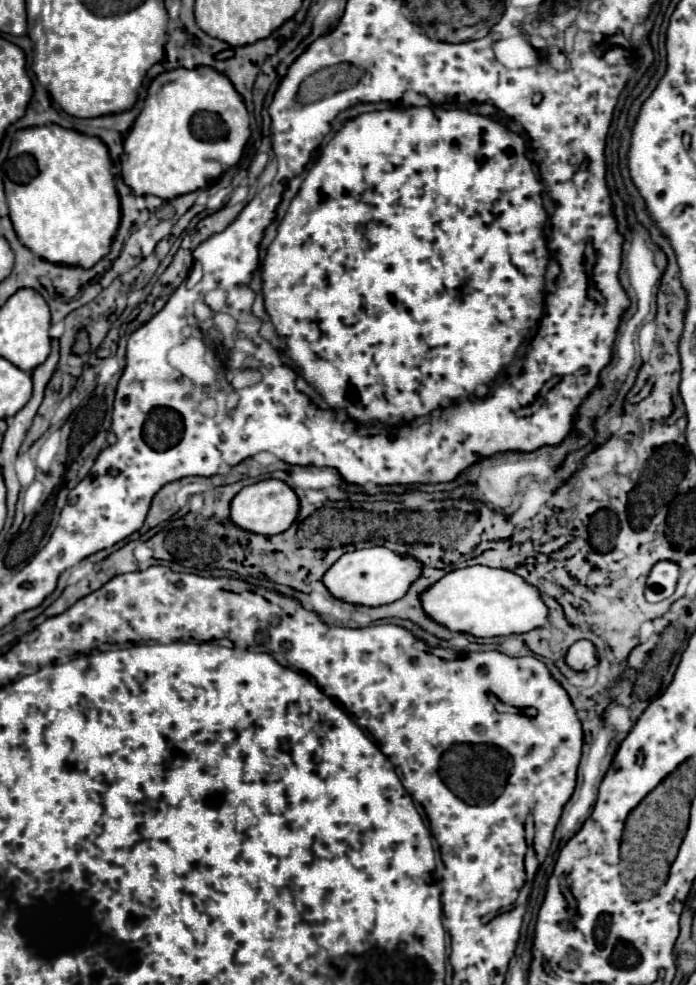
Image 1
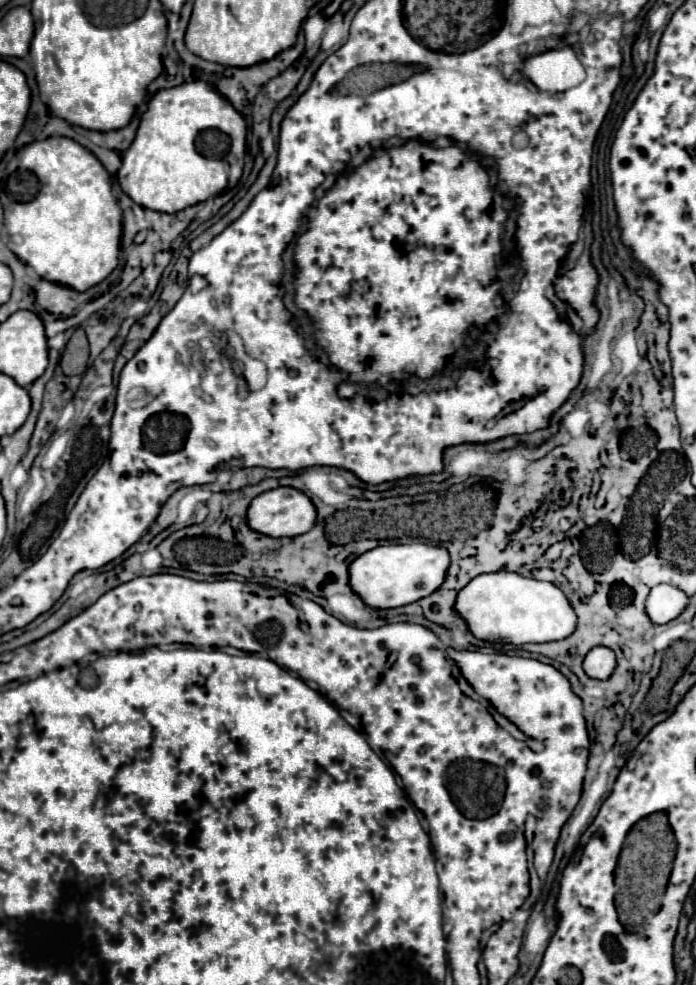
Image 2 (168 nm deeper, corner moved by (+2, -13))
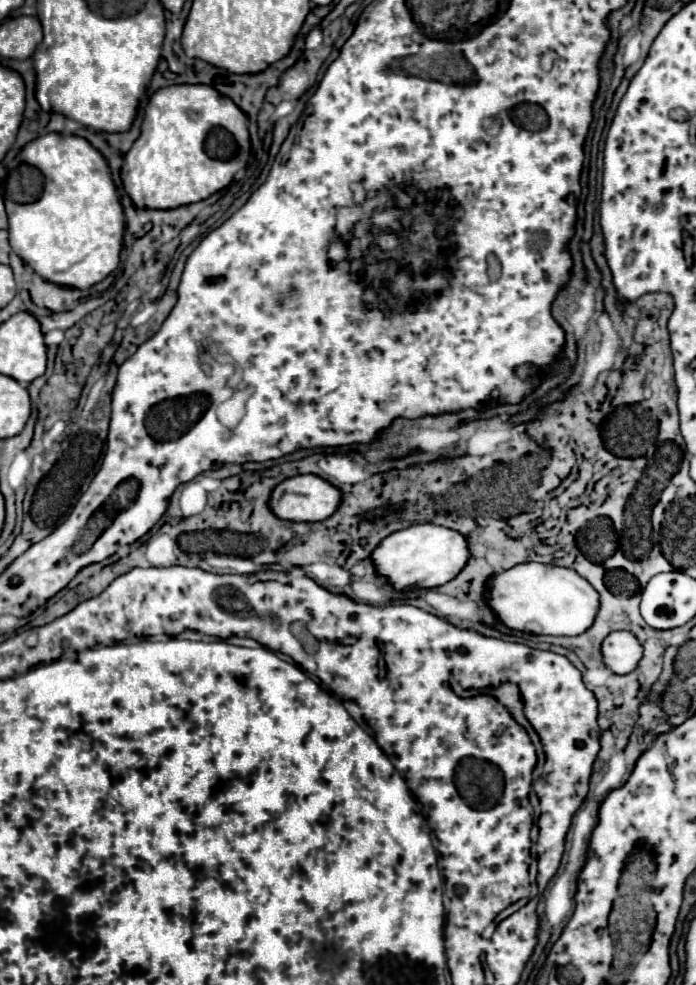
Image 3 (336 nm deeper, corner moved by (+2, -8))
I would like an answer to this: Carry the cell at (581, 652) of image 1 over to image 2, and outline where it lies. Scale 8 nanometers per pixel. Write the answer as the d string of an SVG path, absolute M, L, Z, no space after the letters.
M598 646L592 648L586 658L584 658L584 672L590 678L598 678L598 680L606 680L612 676L614 668L616 668L616 654L614 650L606 648L606 646Z

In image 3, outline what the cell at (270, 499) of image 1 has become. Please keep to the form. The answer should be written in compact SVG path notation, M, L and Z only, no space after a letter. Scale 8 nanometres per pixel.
M296 475L274 487L268 507L282 521L316 523L316 521L328 519L336 511L338 503L340 503L340 491L336 487L332 487L328 481L324 481L316 475Z

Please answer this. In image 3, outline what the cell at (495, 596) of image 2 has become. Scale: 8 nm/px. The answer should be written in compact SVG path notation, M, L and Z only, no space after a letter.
M522 563L492 575L484 585L484 599L508 629L534 635L580 635L598 611L598 593L586 579L576 571L542 563Z

